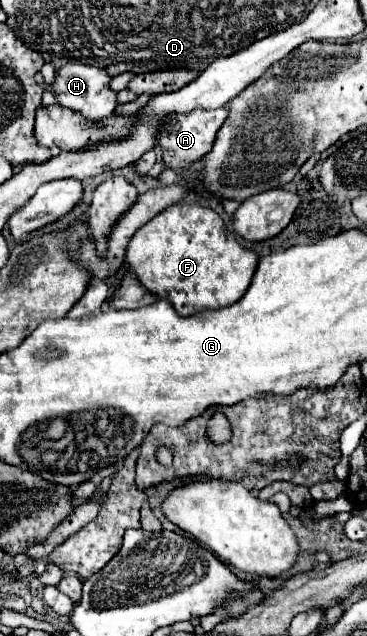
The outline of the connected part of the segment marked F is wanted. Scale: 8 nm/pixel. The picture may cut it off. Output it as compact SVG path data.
M178 203L166 207L146 225L142 225L126 249L126 263L140 283L160 299L168 299L178 315L194 315L202 309L218 309L236 303L248 289L258 265L258 255L242 247L234 235L222 231L222 219L210 207Z

